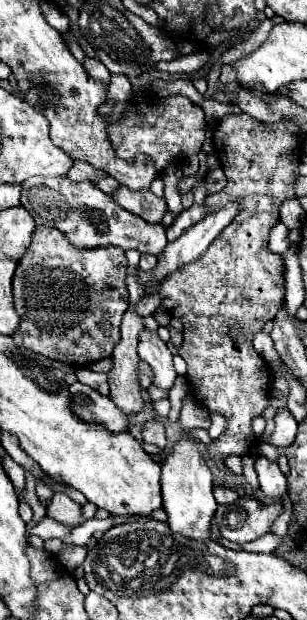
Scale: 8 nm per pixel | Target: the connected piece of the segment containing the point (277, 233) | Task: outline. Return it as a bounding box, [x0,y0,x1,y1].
[269,222,289,254]

